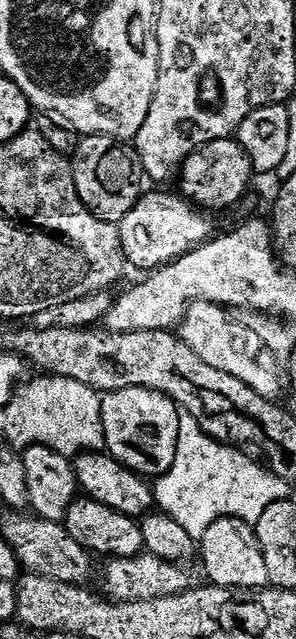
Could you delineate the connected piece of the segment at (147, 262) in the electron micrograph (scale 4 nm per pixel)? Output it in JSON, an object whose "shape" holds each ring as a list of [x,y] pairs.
{"shape":[[[142,193],[127,216],[119,223],[121,232],[121,247],[125,253],[128,265],[144,272],[153,272],[170,262],[177,261],[184,254],[190,254],[198,246],[210,241],[214,233],[209,223],[210,215],[195,208],[194,203],[186,200],[180,193],[149,194]]]}

